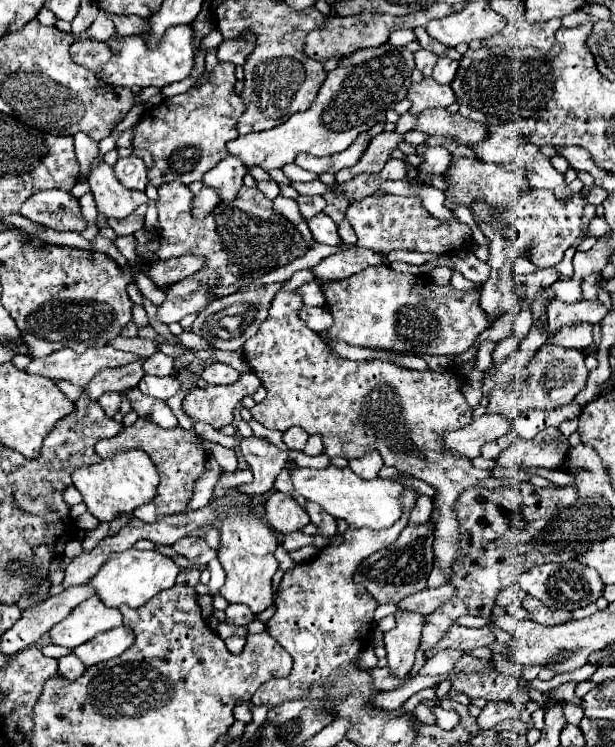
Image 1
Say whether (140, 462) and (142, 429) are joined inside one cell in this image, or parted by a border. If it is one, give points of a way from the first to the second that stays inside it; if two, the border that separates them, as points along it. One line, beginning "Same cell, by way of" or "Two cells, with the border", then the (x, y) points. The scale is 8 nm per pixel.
Two cells, with the border (99, 458), (112, 457), (112, 455), (128, 449), (143, 449), (156, 466), (160, 478), (156, 497), (145, 505), (133, 510), (131, 514)

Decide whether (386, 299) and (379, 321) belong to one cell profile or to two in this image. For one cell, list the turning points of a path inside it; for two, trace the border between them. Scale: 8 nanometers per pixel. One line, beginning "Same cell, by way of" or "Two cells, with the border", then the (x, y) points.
Same cell, by way of (385, 310)

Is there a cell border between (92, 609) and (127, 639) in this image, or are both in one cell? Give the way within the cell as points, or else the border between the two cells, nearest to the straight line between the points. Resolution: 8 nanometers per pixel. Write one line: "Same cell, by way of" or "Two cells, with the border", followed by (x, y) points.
Two cells, with the border (72, 649), (92, 640), (101, 632), (107, 632), (107, 630), (113, 630), (113, 628), (119, 628), (119, 626), (123, 625)

